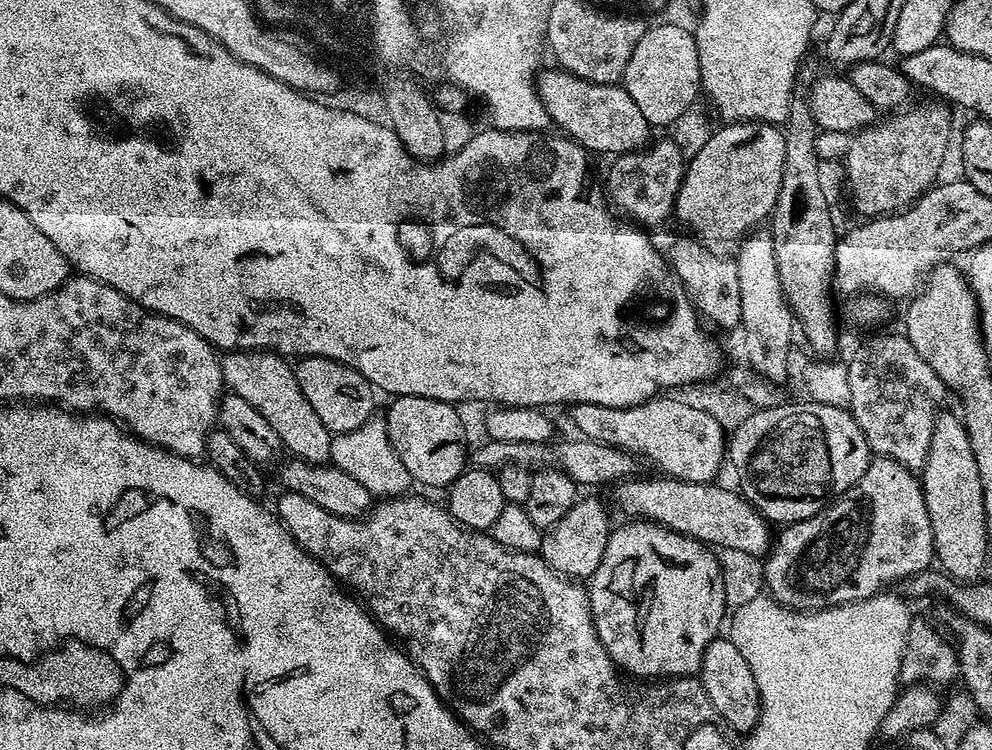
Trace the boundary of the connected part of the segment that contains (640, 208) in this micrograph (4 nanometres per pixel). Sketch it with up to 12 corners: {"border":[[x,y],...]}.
{"border":[[671,138],[617,155],[608,196],[640,226],[673,215],[686,156]]}

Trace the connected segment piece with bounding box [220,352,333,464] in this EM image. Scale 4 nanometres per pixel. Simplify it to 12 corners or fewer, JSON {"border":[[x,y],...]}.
{"border":[[230,352],[227,391],[246,398],[293,457],[329,461],[295,367],[274,352]]}

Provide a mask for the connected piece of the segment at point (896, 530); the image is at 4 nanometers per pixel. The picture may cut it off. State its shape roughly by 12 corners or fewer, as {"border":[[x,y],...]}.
{"border":[[873,459],[781,527],[763,587],[803,613],[934,560],[920,480]]}

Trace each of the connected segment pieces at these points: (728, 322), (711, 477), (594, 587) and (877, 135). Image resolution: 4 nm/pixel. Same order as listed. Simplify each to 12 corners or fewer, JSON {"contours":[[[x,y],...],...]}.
{"contours":[[[699,239],[672,246],[670,268],[701,321],[739,329],[731,255]],[[661,394],[574,404],[583,439],[625,448],[673,480],[711,484],[726,429]],[[636,518],[586,588],[629,677],[695,677],[730,608],[709,545]],[[947,107],[889,115],[849,139],[853,206],[875,218],[941,179]]]}

